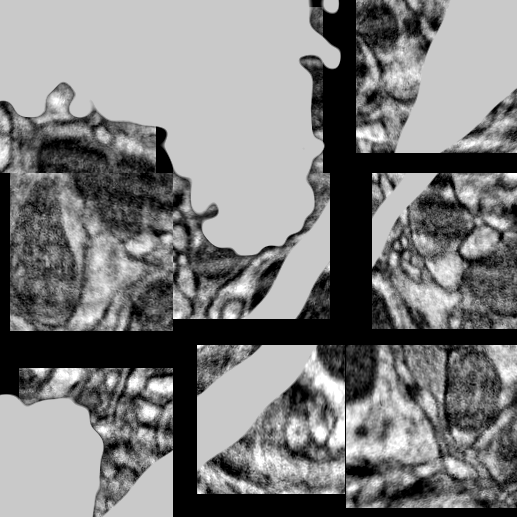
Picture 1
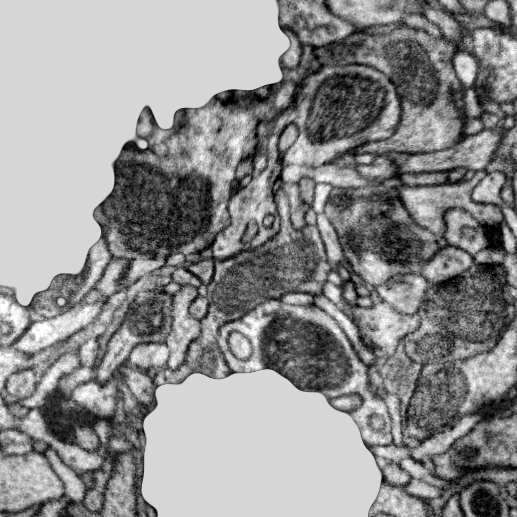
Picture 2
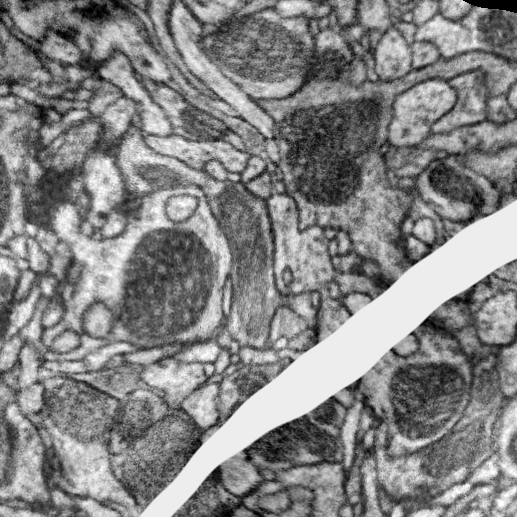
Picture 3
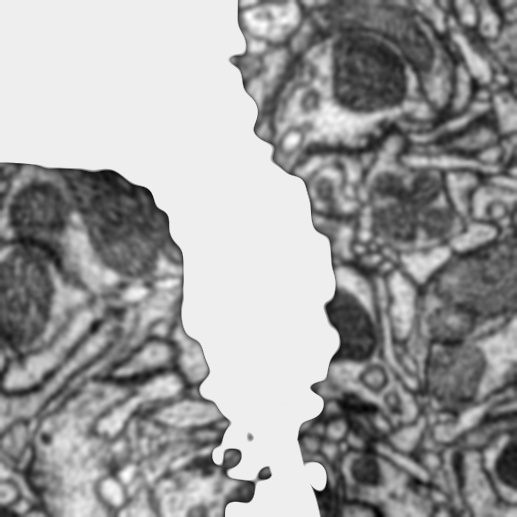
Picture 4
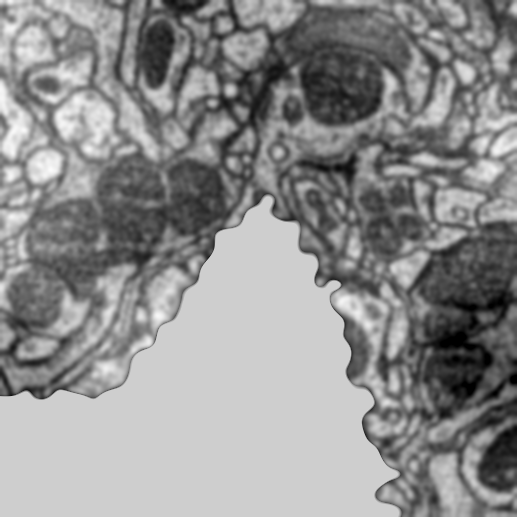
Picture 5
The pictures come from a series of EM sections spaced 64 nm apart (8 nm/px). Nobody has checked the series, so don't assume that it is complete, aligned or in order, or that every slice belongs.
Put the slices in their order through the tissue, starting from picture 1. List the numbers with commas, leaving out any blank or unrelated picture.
1, 2, 3, 4, 5

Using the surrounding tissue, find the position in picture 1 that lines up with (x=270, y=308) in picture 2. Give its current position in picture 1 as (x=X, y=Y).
(x=271, y=254)

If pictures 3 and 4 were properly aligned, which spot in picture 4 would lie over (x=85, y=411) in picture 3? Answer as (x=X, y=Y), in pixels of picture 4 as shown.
(x=452, y=370)

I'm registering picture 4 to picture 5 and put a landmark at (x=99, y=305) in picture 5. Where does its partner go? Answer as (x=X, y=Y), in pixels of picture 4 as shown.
(x=91, y=317)

